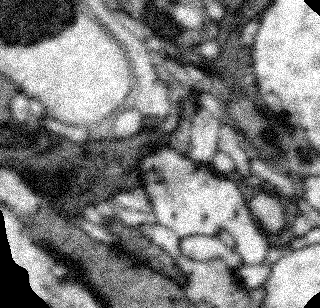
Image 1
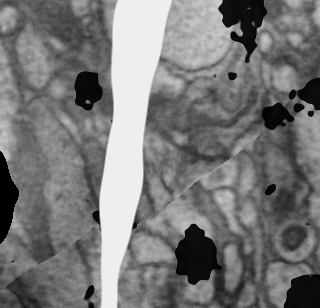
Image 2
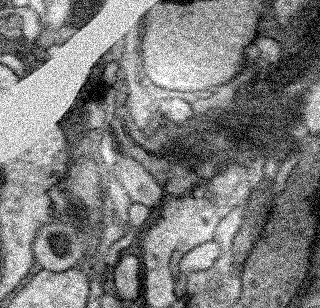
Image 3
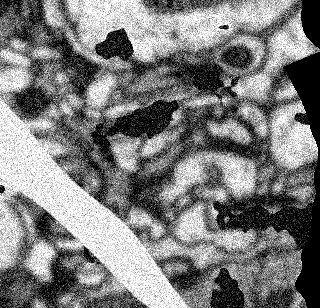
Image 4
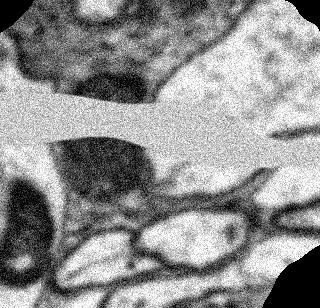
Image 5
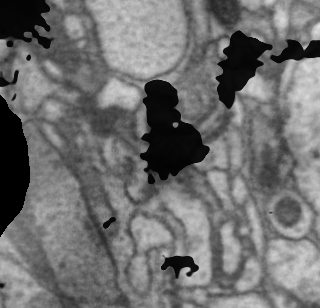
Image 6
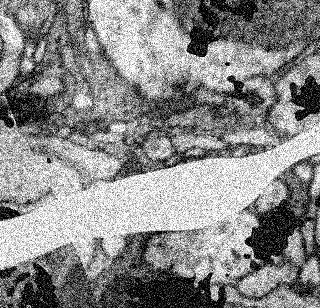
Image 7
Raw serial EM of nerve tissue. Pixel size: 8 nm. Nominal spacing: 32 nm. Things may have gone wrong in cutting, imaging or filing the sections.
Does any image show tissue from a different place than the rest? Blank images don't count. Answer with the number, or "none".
5

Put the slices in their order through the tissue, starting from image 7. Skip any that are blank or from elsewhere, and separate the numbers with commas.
7, 1, 3, 2, 6, 4

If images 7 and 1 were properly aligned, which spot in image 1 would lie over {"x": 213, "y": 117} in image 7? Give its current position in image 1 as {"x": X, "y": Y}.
{"x": 266, "y": 141}

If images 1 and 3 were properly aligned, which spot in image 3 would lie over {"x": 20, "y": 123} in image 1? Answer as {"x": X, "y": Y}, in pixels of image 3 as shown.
{"x": 277, "y": 60}

